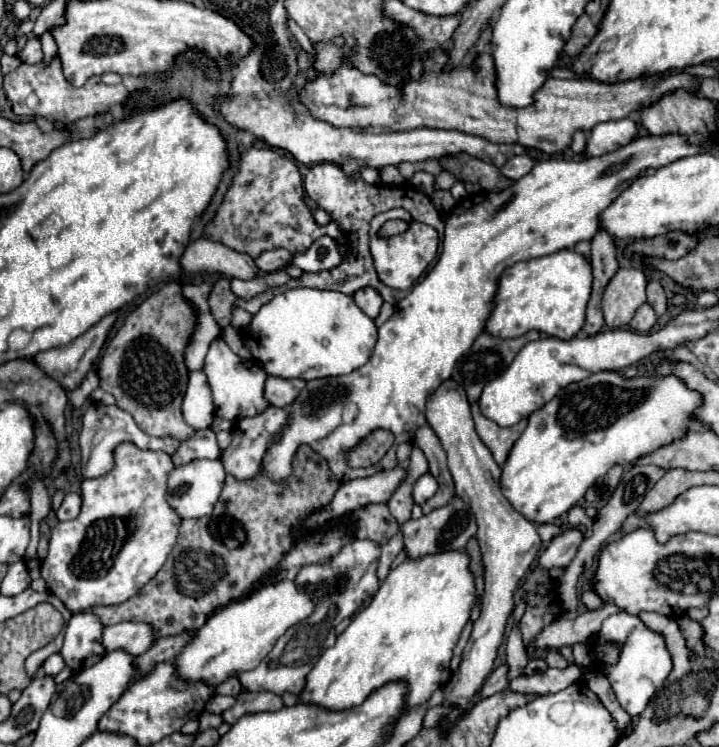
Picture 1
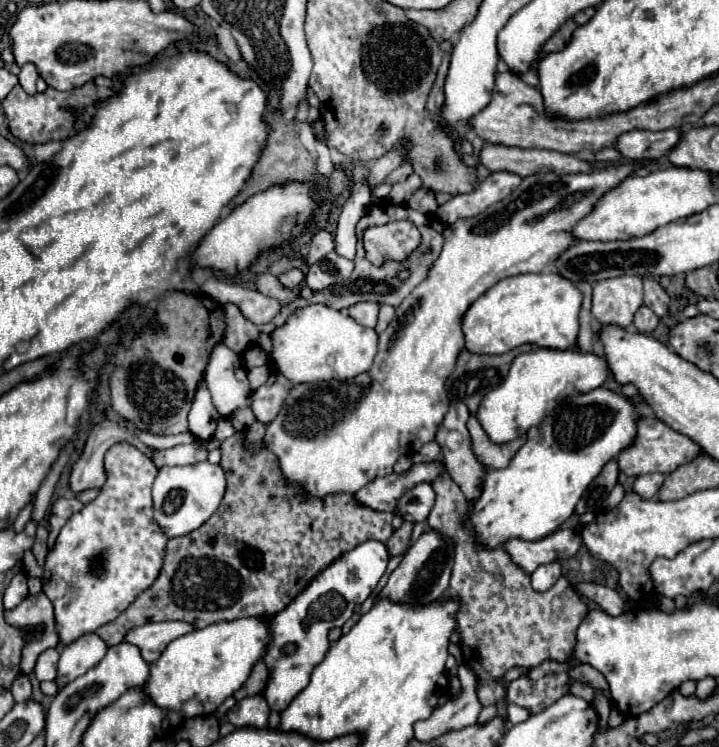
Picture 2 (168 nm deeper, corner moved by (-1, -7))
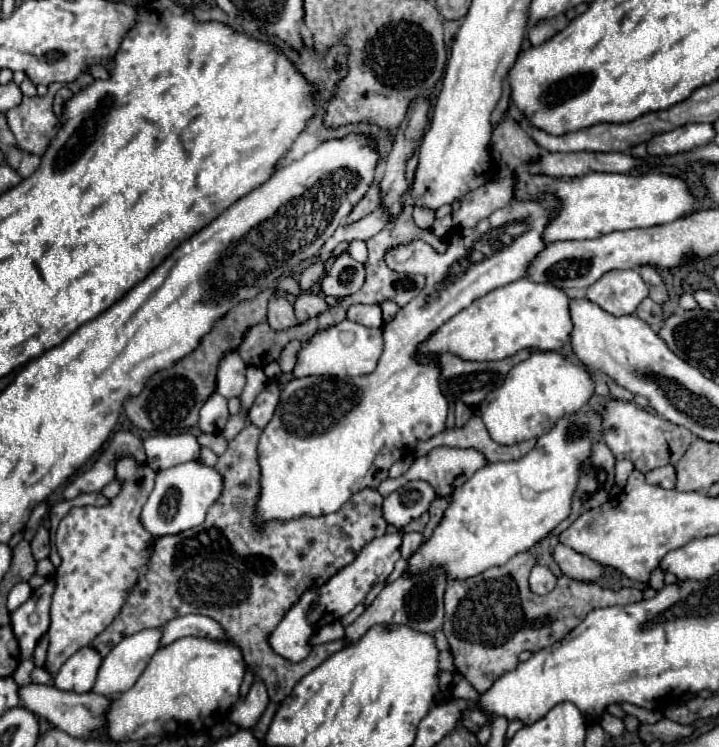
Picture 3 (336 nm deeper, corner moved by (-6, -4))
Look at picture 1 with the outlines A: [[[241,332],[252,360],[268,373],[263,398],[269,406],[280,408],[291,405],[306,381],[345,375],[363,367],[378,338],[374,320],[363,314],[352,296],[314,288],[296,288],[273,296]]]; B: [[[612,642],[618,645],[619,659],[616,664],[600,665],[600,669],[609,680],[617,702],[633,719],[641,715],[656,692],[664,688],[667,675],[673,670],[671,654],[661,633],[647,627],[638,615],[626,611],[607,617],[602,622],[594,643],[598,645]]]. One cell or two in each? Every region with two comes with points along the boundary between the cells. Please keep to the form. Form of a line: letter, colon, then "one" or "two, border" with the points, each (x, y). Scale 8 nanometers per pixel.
A: two, border (268, 374), (275, 374), (284, 378), (298, 377), (305, 381)
B: one

